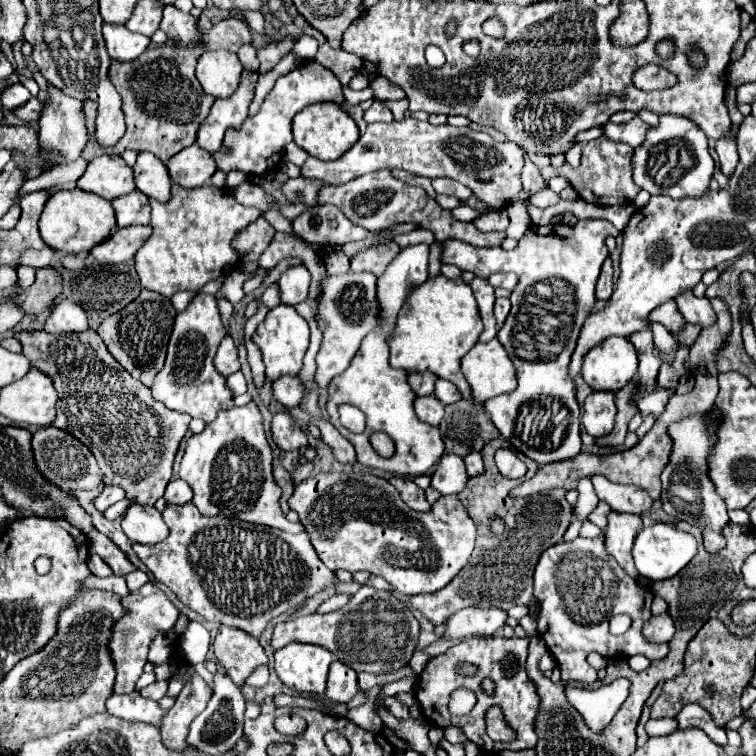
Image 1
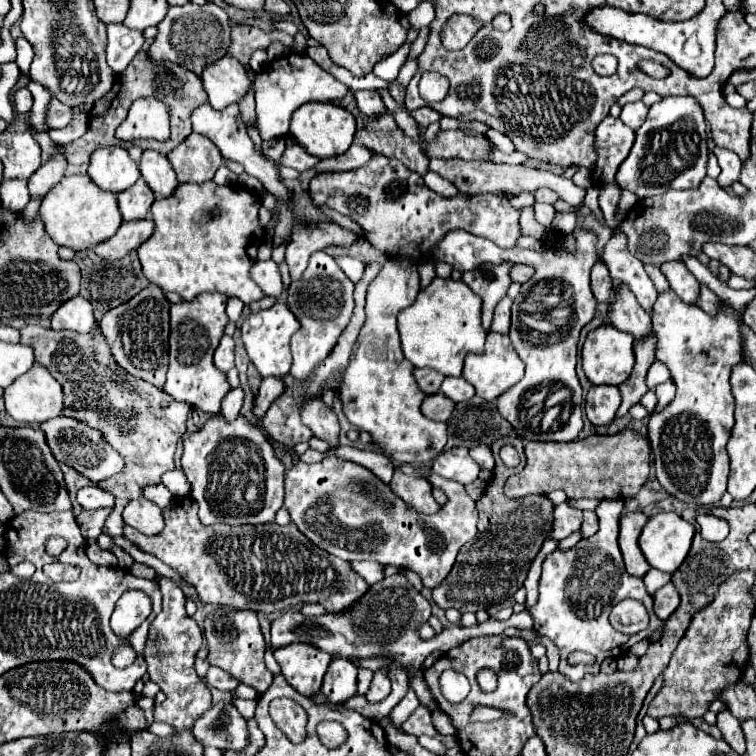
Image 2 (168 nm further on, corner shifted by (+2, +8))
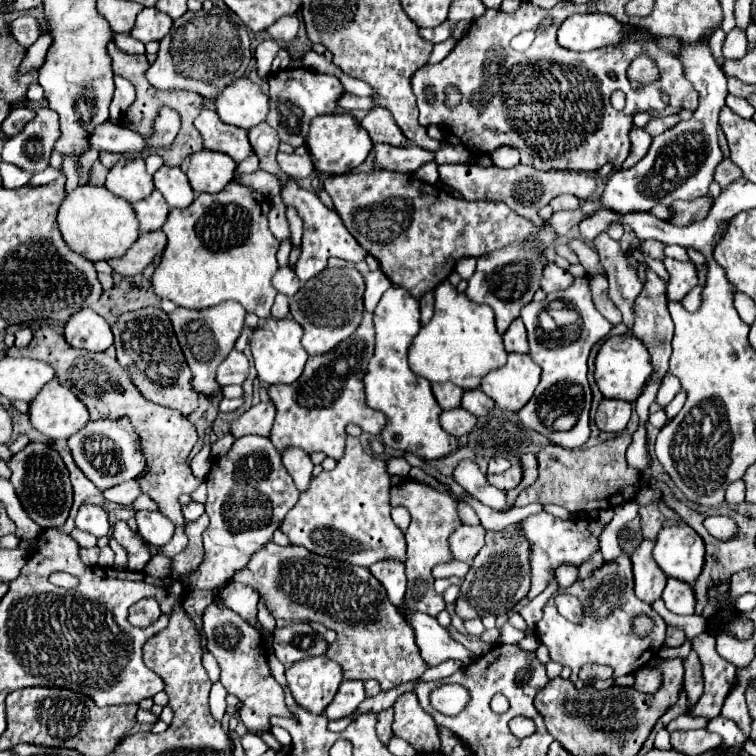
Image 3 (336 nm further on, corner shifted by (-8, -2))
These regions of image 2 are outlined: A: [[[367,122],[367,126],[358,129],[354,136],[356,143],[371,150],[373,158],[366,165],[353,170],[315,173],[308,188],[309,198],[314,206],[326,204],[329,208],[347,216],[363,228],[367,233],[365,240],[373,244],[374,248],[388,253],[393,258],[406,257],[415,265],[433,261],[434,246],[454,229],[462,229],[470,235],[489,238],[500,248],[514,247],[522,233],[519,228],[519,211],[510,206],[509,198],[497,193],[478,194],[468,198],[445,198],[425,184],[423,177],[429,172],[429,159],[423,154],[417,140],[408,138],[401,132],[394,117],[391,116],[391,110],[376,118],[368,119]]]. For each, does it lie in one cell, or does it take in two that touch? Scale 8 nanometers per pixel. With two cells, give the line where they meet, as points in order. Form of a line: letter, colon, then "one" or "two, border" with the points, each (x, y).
A: two, border (373, 154), (377, 153), (395, 158), (422, 177)

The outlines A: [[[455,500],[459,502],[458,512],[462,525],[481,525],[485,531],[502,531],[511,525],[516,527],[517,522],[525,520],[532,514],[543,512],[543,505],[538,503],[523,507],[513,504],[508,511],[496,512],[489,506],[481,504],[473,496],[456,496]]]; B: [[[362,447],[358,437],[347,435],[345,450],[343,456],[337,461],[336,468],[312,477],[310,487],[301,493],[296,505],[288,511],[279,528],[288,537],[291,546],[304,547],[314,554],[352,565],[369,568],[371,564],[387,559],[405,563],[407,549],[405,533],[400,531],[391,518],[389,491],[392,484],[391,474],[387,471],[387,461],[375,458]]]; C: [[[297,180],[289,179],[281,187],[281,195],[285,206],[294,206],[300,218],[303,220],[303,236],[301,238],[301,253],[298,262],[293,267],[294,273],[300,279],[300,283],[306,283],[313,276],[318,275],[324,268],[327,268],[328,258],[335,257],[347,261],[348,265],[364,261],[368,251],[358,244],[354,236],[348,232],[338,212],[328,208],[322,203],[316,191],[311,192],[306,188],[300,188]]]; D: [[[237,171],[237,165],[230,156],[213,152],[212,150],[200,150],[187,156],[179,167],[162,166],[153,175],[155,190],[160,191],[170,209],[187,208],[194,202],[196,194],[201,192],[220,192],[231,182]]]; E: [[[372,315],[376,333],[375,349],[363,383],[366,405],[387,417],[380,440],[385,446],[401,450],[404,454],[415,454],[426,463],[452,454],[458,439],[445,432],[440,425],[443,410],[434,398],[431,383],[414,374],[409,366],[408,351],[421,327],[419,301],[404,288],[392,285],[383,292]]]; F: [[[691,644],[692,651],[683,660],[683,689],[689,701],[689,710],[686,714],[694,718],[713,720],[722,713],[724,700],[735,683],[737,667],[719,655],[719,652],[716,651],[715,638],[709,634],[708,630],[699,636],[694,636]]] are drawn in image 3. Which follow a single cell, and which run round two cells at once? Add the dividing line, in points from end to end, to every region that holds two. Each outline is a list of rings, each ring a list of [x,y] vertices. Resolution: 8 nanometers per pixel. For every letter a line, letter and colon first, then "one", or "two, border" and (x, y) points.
A: two, border (459, 503), (461, 501), (467, 503), (477, 515), (480, 524)
B: one
C: one
D: two, border (178, 167), (187, 177), (195, 194)
E: one
F: two, border (692, 650), (698, 656), (702, 666), (703, 687), (701, 695), (690, 708)

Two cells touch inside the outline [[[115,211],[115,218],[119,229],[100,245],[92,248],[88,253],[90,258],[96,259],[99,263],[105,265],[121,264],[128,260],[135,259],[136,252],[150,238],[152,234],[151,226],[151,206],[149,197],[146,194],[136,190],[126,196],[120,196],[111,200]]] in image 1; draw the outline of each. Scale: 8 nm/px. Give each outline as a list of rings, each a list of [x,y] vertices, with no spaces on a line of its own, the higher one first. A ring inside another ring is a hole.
[[[140,190],[111,200],[111,203],[119,228],[150,224],[151,206],[149,197]]]
[[[133,225],[119,228],[108,240],[92,248],[90,258],[105,265],[121,264],[135,259],[136,252],[152,234],[149,225]]]

